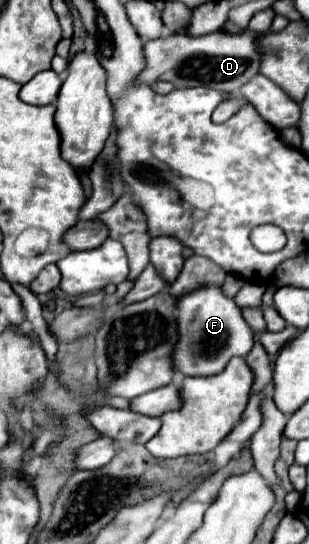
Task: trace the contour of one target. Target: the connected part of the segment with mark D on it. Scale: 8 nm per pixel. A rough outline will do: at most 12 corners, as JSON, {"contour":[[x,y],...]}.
{"contour":[[171,33],[143,45],[137,83],[237,93],[255,33]]}

